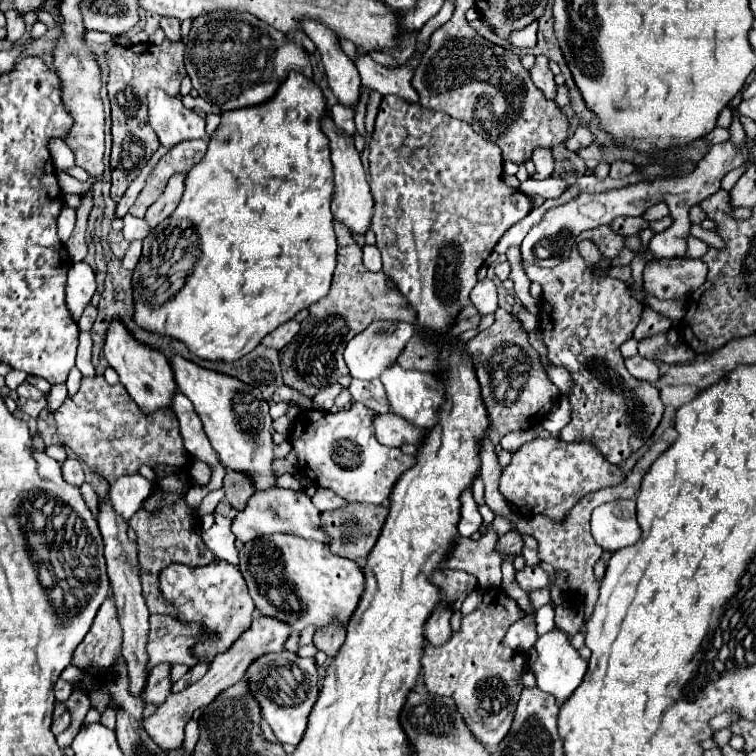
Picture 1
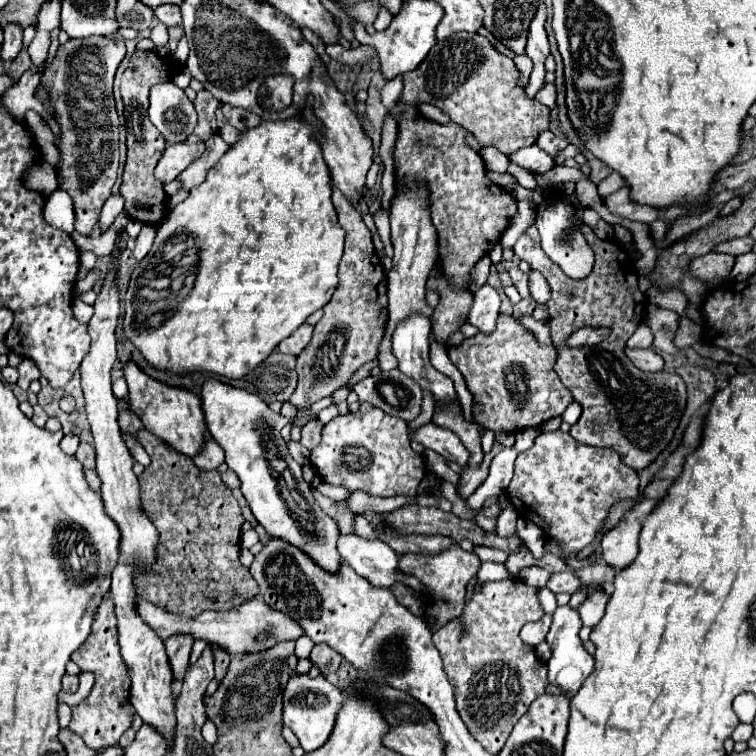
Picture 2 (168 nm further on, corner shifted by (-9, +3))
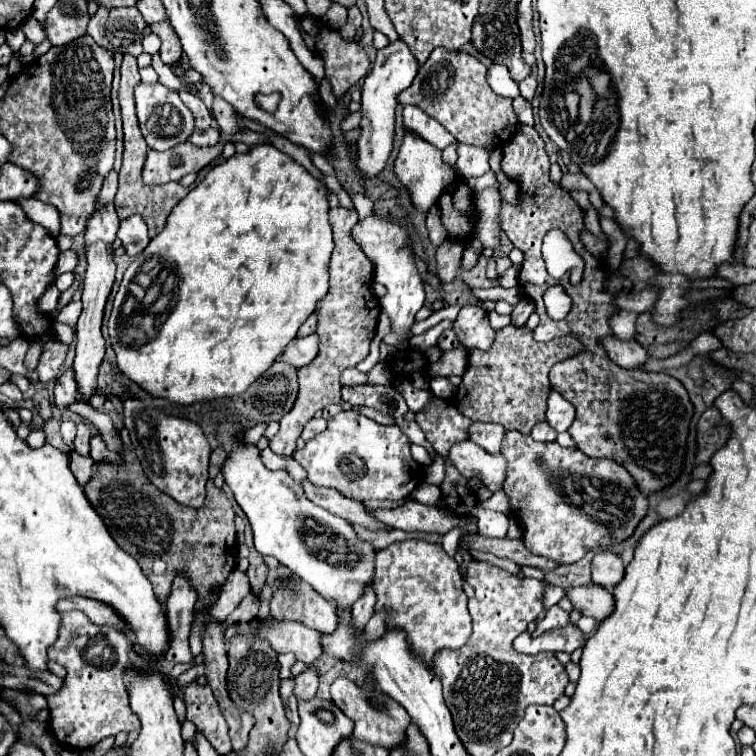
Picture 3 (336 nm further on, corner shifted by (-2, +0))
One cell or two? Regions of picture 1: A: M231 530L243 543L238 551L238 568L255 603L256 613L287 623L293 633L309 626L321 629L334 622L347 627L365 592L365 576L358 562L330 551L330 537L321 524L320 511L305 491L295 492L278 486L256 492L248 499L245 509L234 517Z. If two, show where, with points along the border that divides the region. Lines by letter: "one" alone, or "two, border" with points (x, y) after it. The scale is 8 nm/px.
A: two, border (243, 544), (261, 535), (265, 536), (269, 533), (284, 532), (314, 539), (327, 545)

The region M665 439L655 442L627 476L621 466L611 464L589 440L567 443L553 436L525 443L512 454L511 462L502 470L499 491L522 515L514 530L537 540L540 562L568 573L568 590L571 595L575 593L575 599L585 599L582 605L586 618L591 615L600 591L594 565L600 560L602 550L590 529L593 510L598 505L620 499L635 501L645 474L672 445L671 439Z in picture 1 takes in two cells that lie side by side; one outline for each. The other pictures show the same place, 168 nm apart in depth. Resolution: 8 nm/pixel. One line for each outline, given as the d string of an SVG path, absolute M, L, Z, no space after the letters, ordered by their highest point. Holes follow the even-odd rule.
M553 436L537 438L512 455L511 462L502 470L499 491L522 518L544 515L552 523L565 522L566 515L585 495L620 485L625 479L621 466L611 464L589 440L567 443Z
M665 439L658 440L644 453L644 456L639 459L639 462L625 476L624 482L620 483L620 485L598 489L581 498L576 503L576 506L572 507L572 511L569 511L568 515L566 515L565 522L552 523L544 515L534 515L529 518L522 518L514 526L514 530L520 534L530 535L530 537L537 540L540 562L543 561L552 565L556 571L563 570L568 573L568 590L571 595L575 593L575 599L580 600L581 597L585 599L585 603L582 601L582 605L586 613L586 618L591 615L600 591L600 582L597 581L594 575L594 565L600 560L602 550L601 547L597 546L597 542L593 539L590 529L593 510L598 505L620 499L631 499L635 501L645 474L648 474L649 468L654 465L654 461L672 445L671 439L664 441Z

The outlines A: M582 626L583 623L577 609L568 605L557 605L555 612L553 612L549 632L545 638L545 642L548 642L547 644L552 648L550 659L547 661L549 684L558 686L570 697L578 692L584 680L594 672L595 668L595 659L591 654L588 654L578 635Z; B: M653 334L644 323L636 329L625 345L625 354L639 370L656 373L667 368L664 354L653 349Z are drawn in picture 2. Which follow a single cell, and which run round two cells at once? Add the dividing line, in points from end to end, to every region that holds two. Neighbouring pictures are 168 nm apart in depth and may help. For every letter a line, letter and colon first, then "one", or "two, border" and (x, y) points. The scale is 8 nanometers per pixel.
A: one
B: two, border (625, 346), (630, 348), (651, 347)

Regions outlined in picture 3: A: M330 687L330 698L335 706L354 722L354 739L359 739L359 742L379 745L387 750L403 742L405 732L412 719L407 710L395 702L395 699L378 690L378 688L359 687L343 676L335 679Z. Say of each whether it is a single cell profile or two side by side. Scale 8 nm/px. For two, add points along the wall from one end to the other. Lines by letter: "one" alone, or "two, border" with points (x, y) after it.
A: one

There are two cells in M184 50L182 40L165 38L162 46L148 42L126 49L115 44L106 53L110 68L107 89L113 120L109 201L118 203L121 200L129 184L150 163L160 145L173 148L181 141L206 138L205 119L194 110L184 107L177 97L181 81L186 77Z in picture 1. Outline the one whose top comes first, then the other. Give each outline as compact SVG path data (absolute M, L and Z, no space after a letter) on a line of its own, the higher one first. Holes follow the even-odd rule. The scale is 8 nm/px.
M165 38L162 46L152 43L140 43L123 48L114 45L106 53L108 61L109 81L107 83L109 101L111 101L112 113L112 137L111 149L111 194L109 201L118 203L136 177L141 174L150 163L150 159L159 149L160 141L155 131L149 125L148 107L146 107L146 94L150 89L159 88L168 95L177 96L180 93L181 81L186 77L184 67L185 46L182 40L171 41Z
M159 88L150 89L146 94L146 107L148 107L149 125L155 131L160 145L173 148L181 141L206 138L205 119L194 110L184 107L179 97L168 95Z

